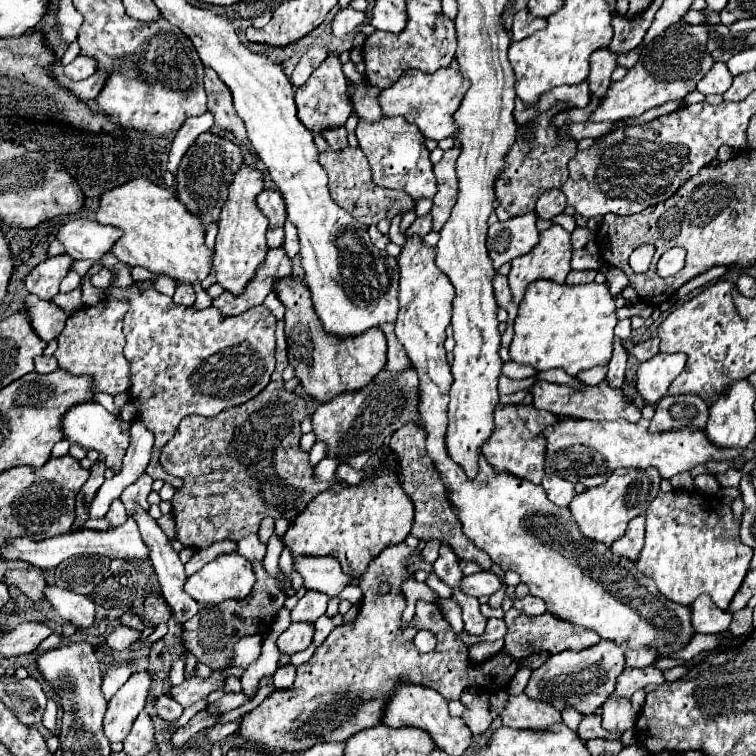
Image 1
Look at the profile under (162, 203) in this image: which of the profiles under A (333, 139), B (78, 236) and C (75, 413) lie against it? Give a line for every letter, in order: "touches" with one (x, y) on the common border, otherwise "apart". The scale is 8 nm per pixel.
A: apart
B: touches (113, 226)
C: apart

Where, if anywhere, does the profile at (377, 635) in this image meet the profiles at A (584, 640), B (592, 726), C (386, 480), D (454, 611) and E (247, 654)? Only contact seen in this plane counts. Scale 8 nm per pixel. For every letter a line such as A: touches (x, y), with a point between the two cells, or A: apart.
A: touches (526, 656)
B: apart
C: touches (377, 555)
D: touches (446, 619)
E: apart

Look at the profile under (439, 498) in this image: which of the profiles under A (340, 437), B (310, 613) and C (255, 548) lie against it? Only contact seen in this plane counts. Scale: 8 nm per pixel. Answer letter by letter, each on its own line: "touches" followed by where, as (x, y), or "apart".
A: touches (406, 424)
B: apart
C: apart

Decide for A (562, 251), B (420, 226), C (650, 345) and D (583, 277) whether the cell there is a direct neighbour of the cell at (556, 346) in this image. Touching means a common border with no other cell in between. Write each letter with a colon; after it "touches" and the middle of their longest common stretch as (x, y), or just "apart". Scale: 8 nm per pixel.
A: touches (539, 279)
B: apart
C: apart
D: touches (579, 283)

